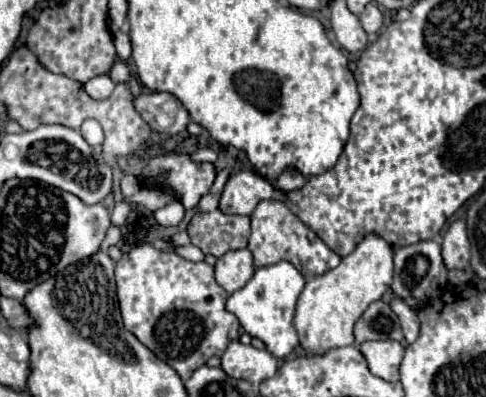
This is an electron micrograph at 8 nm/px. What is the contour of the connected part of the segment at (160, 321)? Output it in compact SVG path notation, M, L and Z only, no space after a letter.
M141 245L117 261L115 281L125 329L169 363L183 381L209 357L223 355L225 347L239 339L239 321L225 309L229 295L217 285L213 267L205 261L193 263L175 253Z

